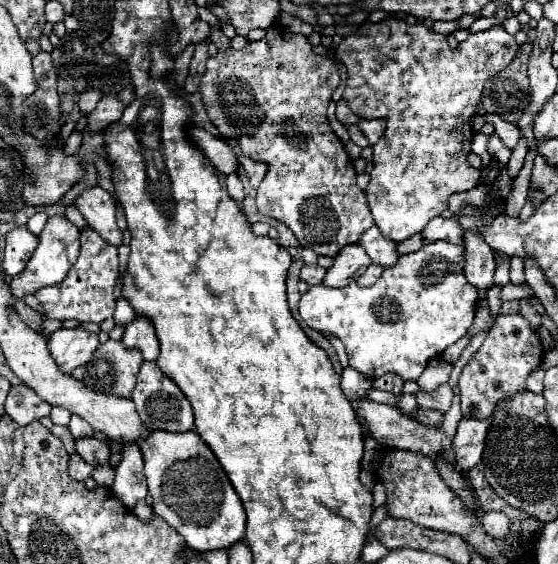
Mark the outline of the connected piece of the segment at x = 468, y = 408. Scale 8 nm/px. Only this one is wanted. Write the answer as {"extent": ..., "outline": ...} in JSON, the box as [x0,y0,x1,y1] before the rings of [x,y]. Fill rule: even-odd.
{"extent":[458,313,542,419],"outline":[[[514,313],[514,315],[498,315],[494,327],[486,335],[482,347],[472,355],[472,359],[464,365],[462,375],[458,377],[458,391],[462,401],[462,417],[486,419],[492,415],[494,405],[506,395],[518,393],[524,387],[526,375],[540,365],[542,359],[542,343],[530,323]]]}

